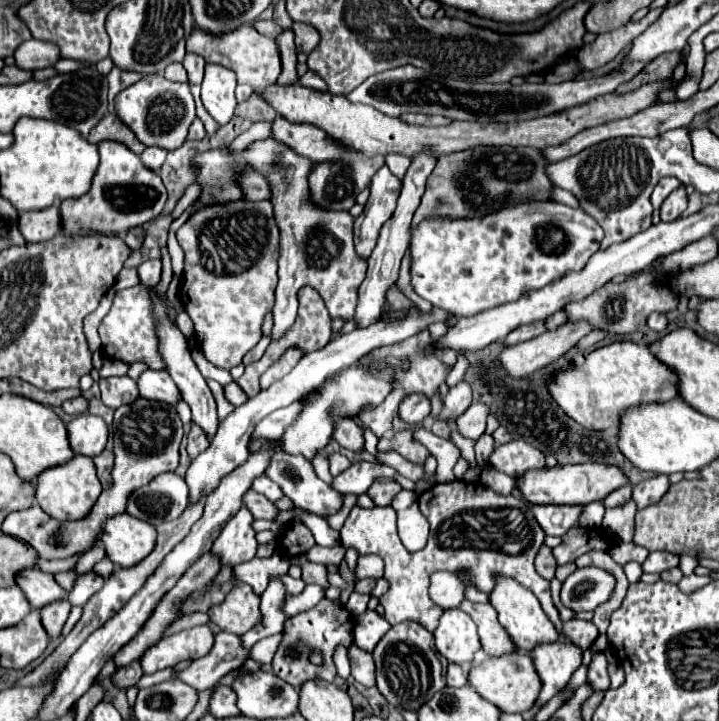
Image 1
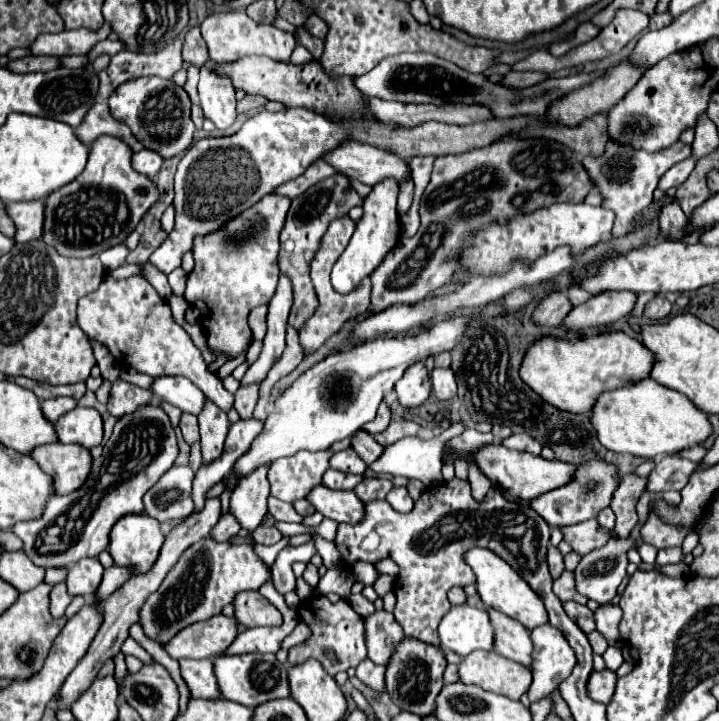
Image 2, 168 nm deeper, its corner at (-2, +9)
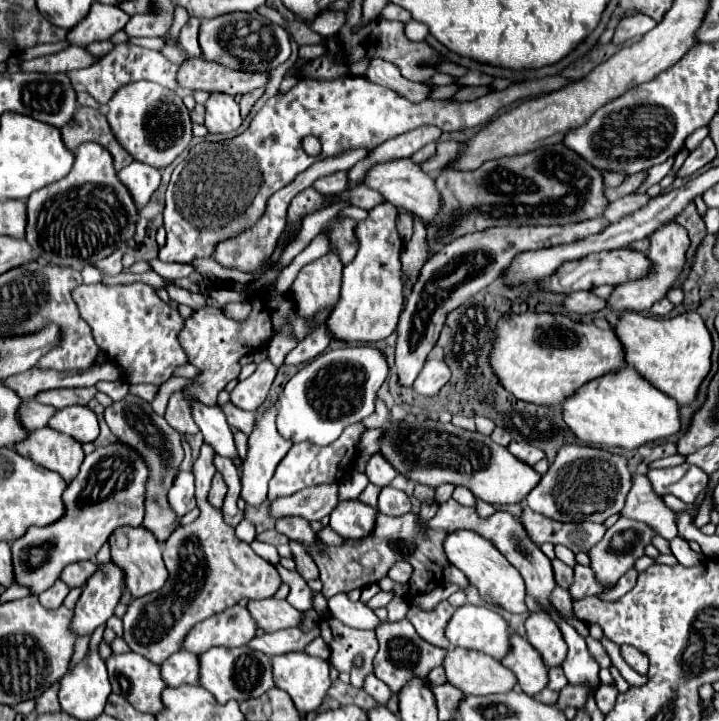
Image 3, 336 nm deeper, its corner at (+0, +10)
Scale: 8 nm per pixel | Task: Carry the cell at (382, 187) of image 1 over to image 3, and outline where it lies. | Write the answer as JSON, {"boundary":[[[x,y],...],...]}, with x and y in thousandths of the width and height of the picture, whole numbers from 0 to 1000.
{"boundary":[[[531,282],[515,290],[512,304],[498,309],[498,351],[476,379],[476,406],[465,434],[453,445],[453,456],[467,473],[531,473],[551,456],[554,437],[559,431],[559,379],[556,351],[559,331],[551,320],[551,287]]]}

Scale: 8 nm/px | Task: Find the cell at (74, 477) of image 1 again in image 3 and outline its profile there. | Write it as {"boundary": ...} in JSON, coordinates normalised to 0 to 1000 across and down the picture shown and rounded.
{"boundary":[[[72,592],[39,598],[39,606],[25,612],[19,623],[31,634],[42,634],[47,642],[83,656],[95,670],[108,659],[117,639],[114,617],[103,606],[81,601]]]}

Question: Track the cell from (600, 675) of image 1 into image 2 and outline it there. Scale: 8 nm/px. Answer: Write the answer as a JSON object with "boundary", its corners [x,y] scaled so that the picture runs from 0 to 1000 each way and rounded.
{"boundary":[[[826,929],[815,946],[815,960],[818,968],[843,976],[846,968],[851,968],[854,963],[854,951],[857,951],[857,935],[851,929],[834,929],[834,932]]]}

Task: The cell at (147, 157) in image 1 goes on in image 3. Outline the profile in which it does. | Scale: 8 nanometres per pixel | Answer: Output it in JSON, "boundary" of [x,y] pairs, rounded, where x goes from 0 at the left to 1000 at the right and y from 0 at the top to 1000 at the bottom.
{"boundary":[[[184,223],[175,234],[164,237],[164,248],[181,265],[184,279],[186,279],[189,290],[195,293],[209,279],[211,268],[220,262],[223,237],[209,229],[197,229],[192,223]]]}

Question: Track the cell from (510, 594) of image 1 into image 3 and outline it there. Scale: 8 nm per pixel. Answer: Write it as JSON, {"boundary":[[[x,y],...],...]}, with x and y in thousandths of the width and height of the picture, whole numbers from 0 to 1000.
{"boundary":[[[640,734],[640,736],[629,736],[620,748],[618,748],[618,764],[620,773],[629,784],[634,784],[648,800],[651,806],[668,820],[668,825],[676,831],[682,831],[684,836],[701,842],[709,850],[732,850],[732,814],[729,814],[729,803],[720,795],[720,789],[715,789],[707,775],[687,759],[687,753],[676,750],[673,745],[668,745],[659,736],[651,734]]]}

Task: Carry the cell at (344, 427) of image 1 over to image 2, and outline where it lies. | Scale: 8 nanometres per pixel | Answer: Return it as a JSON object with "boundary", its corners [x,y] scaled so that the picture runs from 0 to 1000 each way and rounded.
{"boundary":[[[495,596],[495,602],[490,602],[490,621],[501,630],[501,635],[509,644],[517,644],[529,630],[531,630],[531,619],[517,607],[517,602],[512,602],[509,596]]]}

